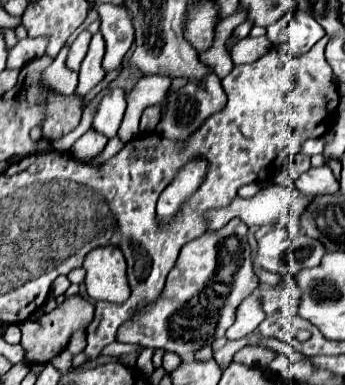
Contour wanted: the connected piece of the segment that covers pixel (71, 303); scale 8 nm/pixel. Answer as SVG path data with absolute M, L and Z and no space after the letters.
M74 296L74 298L58 304L56 310L44 314L40 320L22 322L20 330L22 330L22 346L26 350L26 362L28 364L40 364L40 362L48 362L50 358L58 356L66 348L72 332L86 328L92 322L92 316L94 316L94 304L80 298L80 296Z

